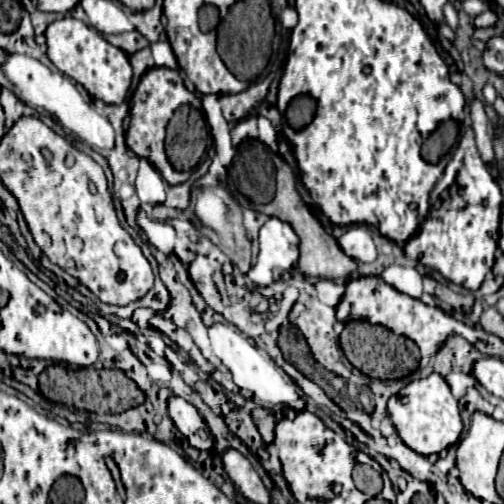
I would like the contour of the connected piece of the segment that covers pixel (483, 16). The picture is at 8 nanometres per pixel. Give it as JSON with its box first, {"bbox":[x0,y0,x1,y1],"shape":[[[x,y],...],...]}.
{"bbox":[474,9,498,27],"shape":[[[486,9],[484,13],[480,13],[480,15],[474,19],[474,25],[476,25],[476,27],[494,27],[494,25],[496,25],[496,21],[498,21],[496,11]]]}

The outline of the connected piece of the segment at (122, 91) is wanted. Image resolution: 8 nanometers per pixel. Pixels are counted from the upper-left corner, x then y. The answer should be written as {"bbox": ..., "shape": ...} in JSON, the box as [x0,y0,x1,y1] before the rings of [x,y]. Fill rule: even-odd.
{"bbox":[44,17,132,105],"shape":[[[62,17],[52,21],[44,35],[46,35],[50,61],[62,73],[76,79],[92,97],[112,105],[118,105],[126,99],[132,79],[132,67],[128,55],[122,49],[110,45],[96,29],[88,27],[84,21],[78,21],[74,17]]]}

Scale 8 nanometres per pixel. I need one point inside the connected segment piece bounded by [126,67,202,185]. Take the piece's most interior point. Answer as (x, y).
(161, 91)

